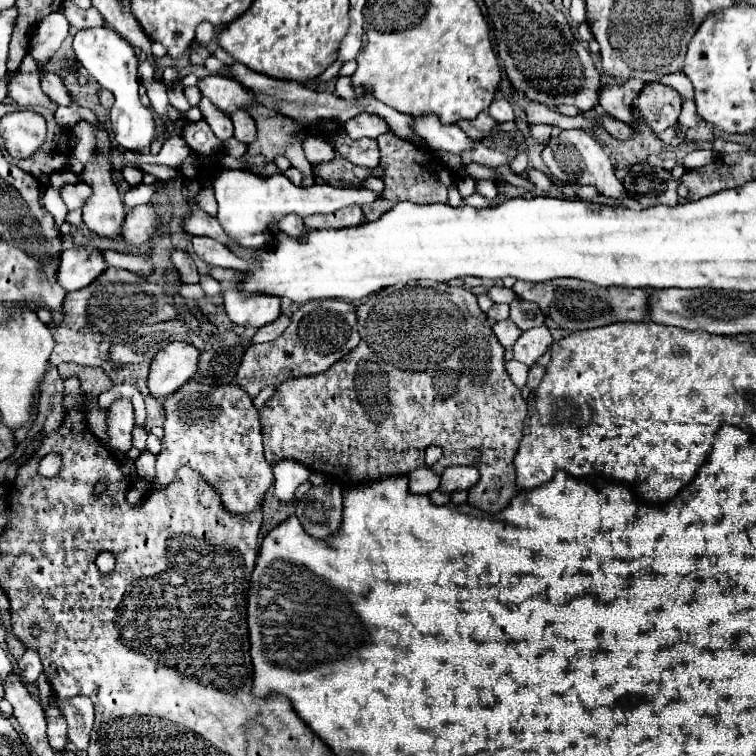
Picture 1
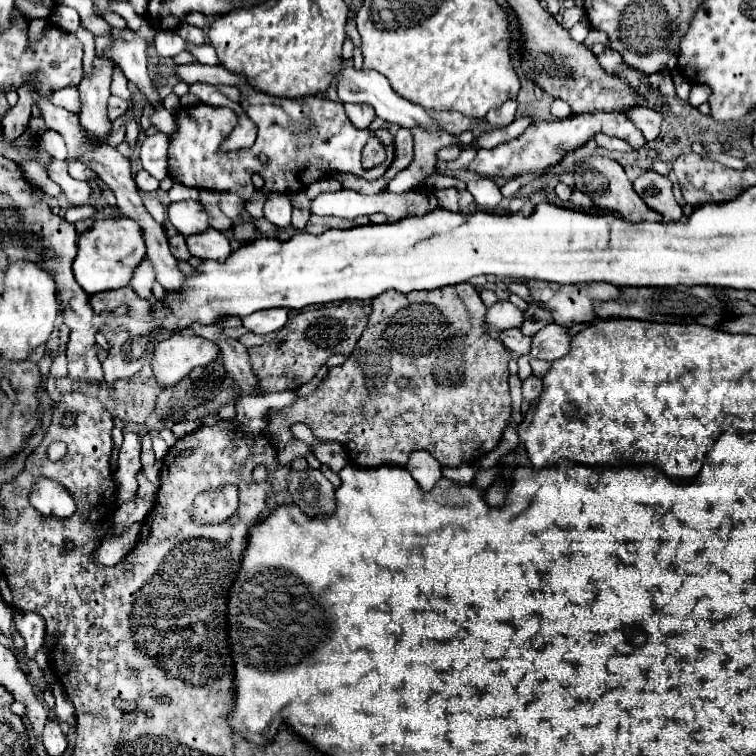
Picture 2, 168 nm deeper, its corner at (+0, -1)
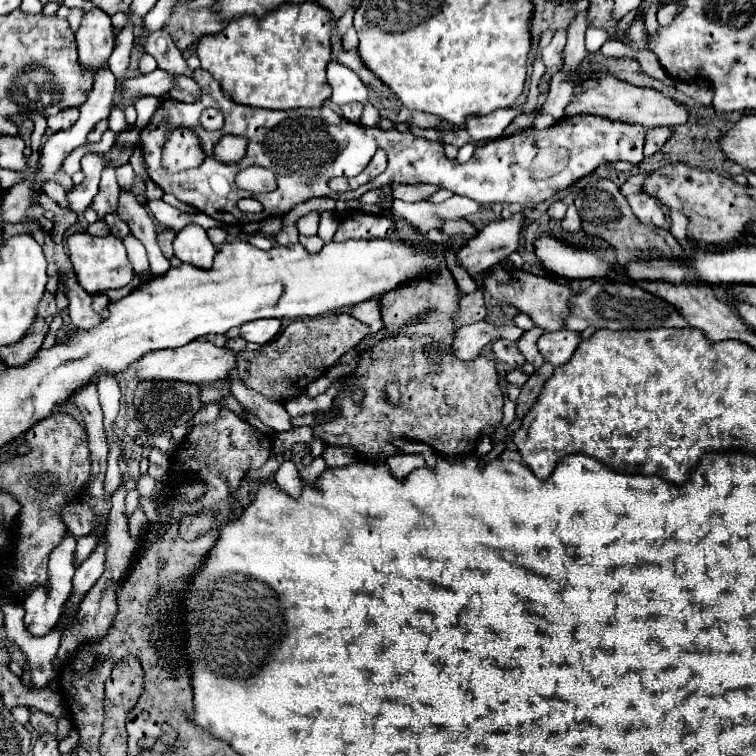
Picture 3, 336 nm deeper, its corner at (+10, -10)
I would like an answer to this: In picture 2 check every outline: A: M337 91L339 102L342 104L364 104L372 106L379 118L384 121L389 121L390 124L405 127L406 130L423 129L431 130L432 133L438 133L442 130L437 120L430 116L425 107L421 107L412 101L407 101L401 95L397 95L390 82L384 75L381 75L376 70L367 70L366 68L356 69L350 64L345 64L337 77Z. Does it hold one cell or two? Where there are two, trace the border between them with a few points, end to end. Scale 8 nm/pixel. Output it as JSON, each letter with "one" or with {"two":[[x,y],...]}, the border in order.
{"A":"one"}

